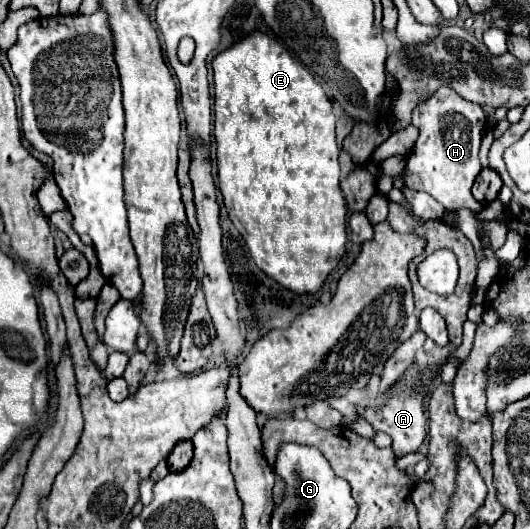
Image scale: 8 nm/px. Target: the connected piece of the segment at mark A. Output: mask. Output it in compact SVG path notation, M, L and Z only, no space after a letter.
M420 384L416 386L420 392L412 392L412 394L396 394L386 406L382 408L368 408L364 410L364 418L380 432L386 432L392 438L392 448L394 452L398 452L398 458L412 454L418 450L418 446L424 442L426 438L426 416L424 416L424 408L422 408L422 400L424 400L424 392L420 388Z

